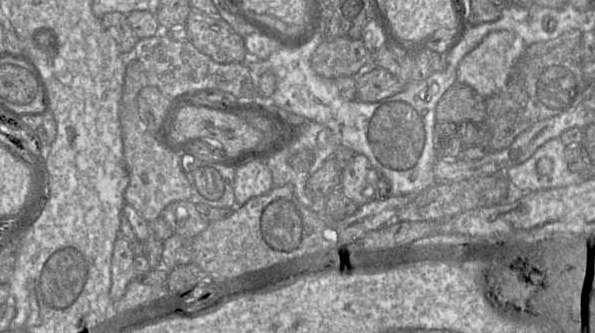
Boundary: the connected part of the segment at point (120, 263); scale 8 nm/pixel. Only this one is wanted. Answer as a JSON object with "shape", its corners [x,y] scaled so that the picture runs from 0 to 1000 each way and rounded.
{"shape":[[[200,706],[192,730],[187,781],[183,883],[188,907],[198,904],[212,877],[217,847],[229,835],[225,769],[220,730],[210,712]]]}

